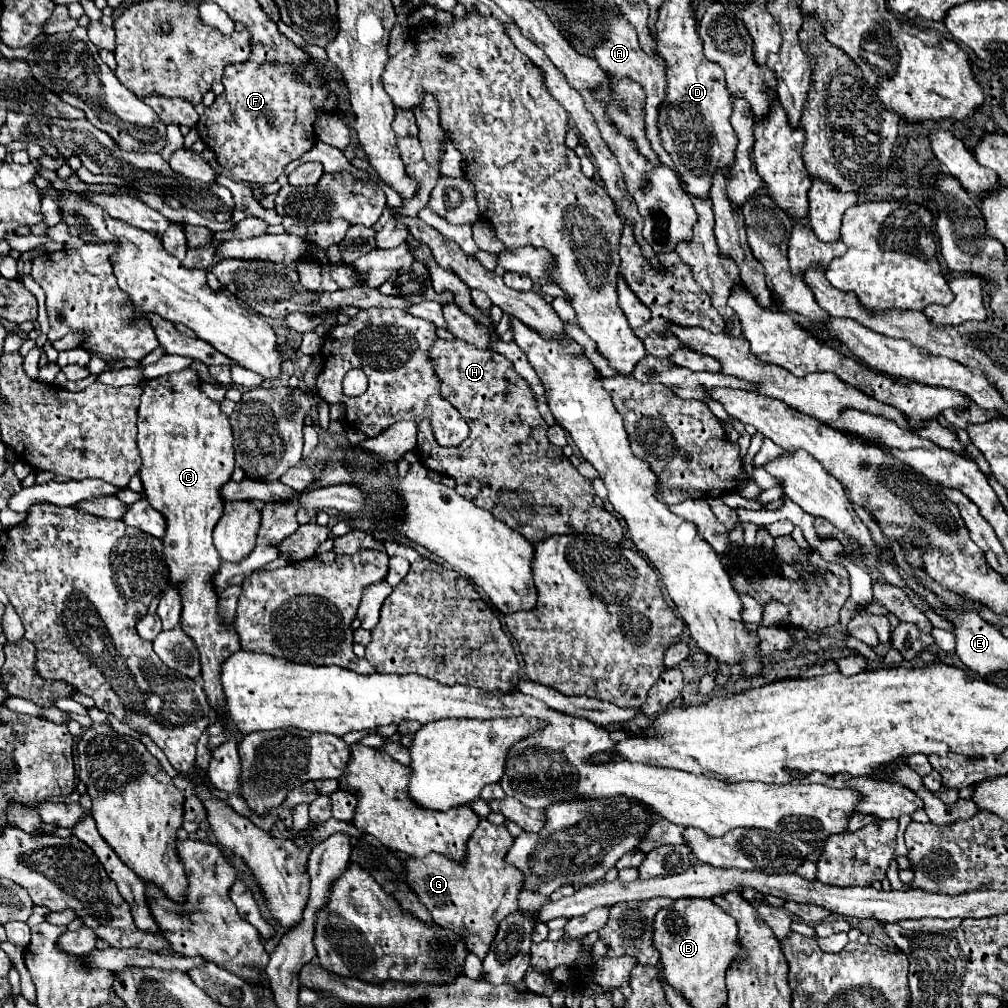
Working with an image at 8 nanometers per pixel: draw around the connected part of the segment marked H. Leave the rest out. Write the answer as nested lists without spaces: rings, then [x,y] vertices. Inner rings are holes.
[[[436,338],[436,342],[434,342],[432,348],[430,348],[430,360],[434,362],[434,374],[436,374],[436,378],[438,378],[438,382],[440,382],[440,392],[442,392],[442,396],[444,396],[444,398],[462,414],[462,418],[468,422],[470,434],[468,434],[468,438],[466,438],[460,446],[456,446],[456,448],[442,448],[442,446],[434,444],[434,436],[430,434],[430,426],[428,426],[428,424],[420,424],[420,426],[418,426],[418,456],[420,456],[420,462],[422,462],[428,470],[434,470],[434,472],[438,472],[438,474],[444,474],[444,476],[454,478],[454,480],[456,480],[456,492],[458,492],[460,496],[464,496],[466,500],[472,500],[476,506],[482,506],[484,510],[492,512],[492,516],[494,516],[496,520],[508,524],[512,530],[516,530],[518,534],[522,534],[522,536],[524,536],[528,542],[532,542],[532,544],[538,544],[538,542],[546,540],[546,538],[550,538],[550,536],[554,536],[554,534],[600,534],[602,538],[606,538],[606,540],[610,540],[610,542],[616,542],[616,544],[622,542],[622,526],[620,526],[618,518],[612,516],[610,512],[606,512],[604,508],[600,508],[600,506],[594,504],[594,488],[592,488],[590,480],[586,480],[586,478],[572,466],[572,462],[562,454],[560,448],[556,448],[556,446],[552,446],[552,444],[548,442],[548,438],[546,438],[548,424],[542,420],[542,416],[540,416],[540,412],[538,412],[538,408],[536,408],[534,392],[532,392],[532,388],[528,386],[528,382],[514,370],[512,362],[510,362],[508,358],[504,358],[502,354],[496,354],[496,352],[480,350],[480,348],[476,348],[476,346],[472,346],[472,344],[466,344],[466,342],[462,342],[462,340],[442,340],[442,338]]]

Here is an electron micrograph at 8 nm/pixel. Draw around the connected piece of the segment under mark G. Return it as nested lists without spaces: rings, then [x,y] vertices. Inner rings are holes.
[[[482,820],[468,842],[468,856],[462,866],[442,858],[440,854],[430,854],[422,860],[408,860],[408,878],[412,890],[426,904],[436,924],[452,926],[468,948],[480,960],[488,954],[488,948],[496,936],[498,922],[514,910],[518,902],[518,892],[524,884],[524,874],[514,864],[506,862],[506,854],[514,842],[514,836],[506,826],[494,826]]]

